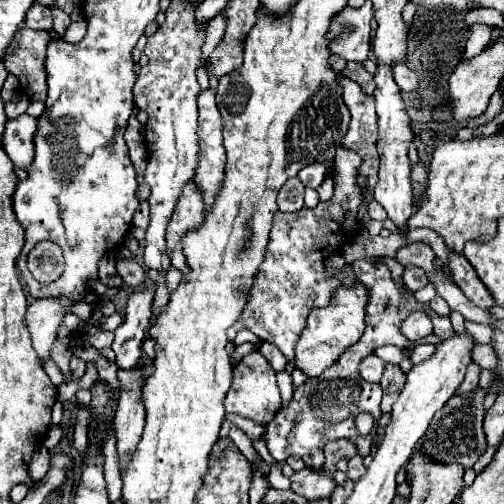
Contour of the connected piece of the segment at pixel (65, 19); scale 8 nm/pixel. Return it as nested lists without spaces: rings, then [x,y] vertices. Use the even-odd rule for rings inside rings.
[[[51,7],[51,13],[53,13],[53,29],[55,29],[55,33],[65,35],[67,27],[71,25],[71,17],[65,11],[57,9],[57,7]]]

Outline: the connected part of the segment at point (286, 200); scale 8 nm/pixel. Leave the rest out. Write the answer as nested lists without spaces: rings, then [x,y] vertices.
[[[299,177],[289,179],[279,191],[279,209],[287,211],[287,213],[301,209],[303,207],[303,191],[305,191],[305,187],[301,185]]]

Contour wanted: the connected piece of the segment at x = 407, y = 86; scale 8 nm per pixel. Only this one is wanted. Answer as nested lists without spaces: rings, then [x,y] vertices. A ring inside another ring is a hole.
[[[405,63],[393,67],[393,77],[395,77],[397,85],[401,87],[401,91],[405,91],[405,93],[417,91],[417,87],[419,87],[419,77]]]

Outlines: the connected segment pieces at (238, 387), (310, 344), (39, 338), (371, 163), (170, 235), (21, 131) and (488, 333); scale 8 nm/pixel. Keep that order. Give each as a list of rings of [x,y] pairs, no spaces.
[[[253,351],[253,355],[245,355],[241,363],[233,369],[233,385],[225,397],[225,409],[235,415],[253,419],[255,423],[267,423],[275,417],[279,407],[281,397],[277,385],[277,371],[269,369],[269,361],[265,361],[265,357],[259,351]]]
[[[353,281],[351,285],[341,285],[341,289],[333,291],[333,297],[327,307],[313,309],[307,317],[307,327],[301,333],[301,339],[295,347],[295,365],[307,373],[307,377],[321,375],[329,365],[333,365],[339,355],[353,343],[359,341],[365,329],[365,307],[367,307],[367,287],[361,281]]]
[[[41,297],[27,307],[25,321],[33,339],[33,349],[43,359],[51,357],[51,345],[55,343],[57,327],[65,317],[65,309],[73,305],[75,301],[69,301],[69,297]]]
[[[341,77],[341,87],[343,87],[343,101],[351,111],[351,121],[349,121],[349,131],[345,135],[343,147],[353,149],[361,155],[363,165],[359,169],[361,175],[365,177],[375,177],[379,169],[379,157],[377,157],[377,113],[375,113],[375,103],[373,97],[365,95],[361,87],[347,79]]]
[[[189,181],[183,187],[179,205],[169,221],[167,227],[167,253],[171,257],[171,265],[175,269],[179,269],[183,275],[189,273],[189,265],[185,261],[183,249],[181,249],[181,237],[185,237],[185,233],[197,229],[203,221],[203,199],[199,189],[193,185],[193,181]]]
[[[23,113],[15,119],[9,119],[3,133],[3,147],[9,159],[13,161],[15,167],[25,171],[33,165],[33,153],[35,153],[33,137],[35,137],[37,121],[39,121],[37,117]]]
[[[465,321],[465,329],[473,337],[475,337],[475,340],[477,343],[480,344],[490,344],[492,341],[492,328],[489,327],[489,325],[483,325],[478,323],[473,323],[472,321]]]

